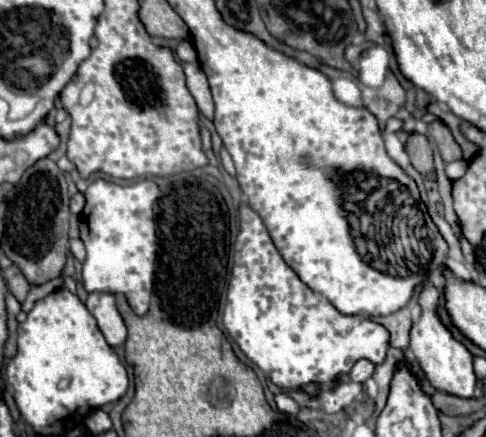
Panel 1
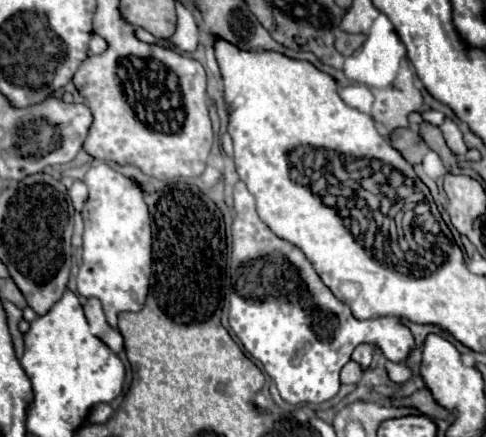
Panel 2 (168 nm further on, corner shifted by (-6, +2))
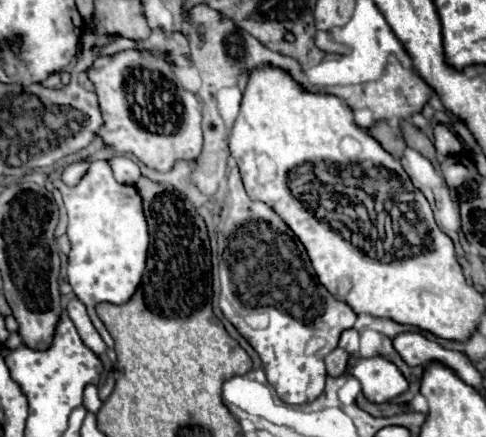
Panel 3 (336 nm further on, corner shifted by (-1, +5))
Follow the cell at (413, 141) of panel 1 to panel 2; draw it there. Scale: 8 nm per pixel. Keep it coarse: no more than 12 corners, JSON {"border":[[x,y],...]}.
{"border":[[397,128],[389,142],[409,164],[419,164],[427,144],[419,132]]}

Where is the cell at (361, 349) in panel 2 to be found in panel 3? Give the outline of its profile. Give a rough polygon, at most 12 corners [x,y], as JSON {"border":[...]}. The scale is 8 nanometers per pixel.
{"border":[[356,329],[344,331],[340,347],[350,355],[358,353]]}

